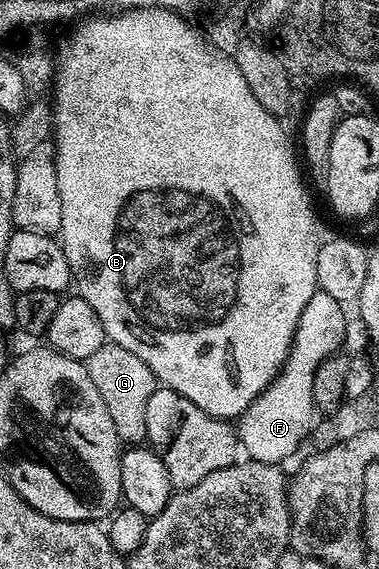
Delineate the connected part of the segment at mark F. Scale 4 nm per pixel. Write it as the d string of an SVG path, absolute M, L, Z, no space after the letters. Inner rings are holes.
M317 289L306 303L294 341L276 380L251 403L238 420L238 438L243 454L254 463L283 464L312 434L318 408L312 398L315 371L341 350L345 308L330 293Z

